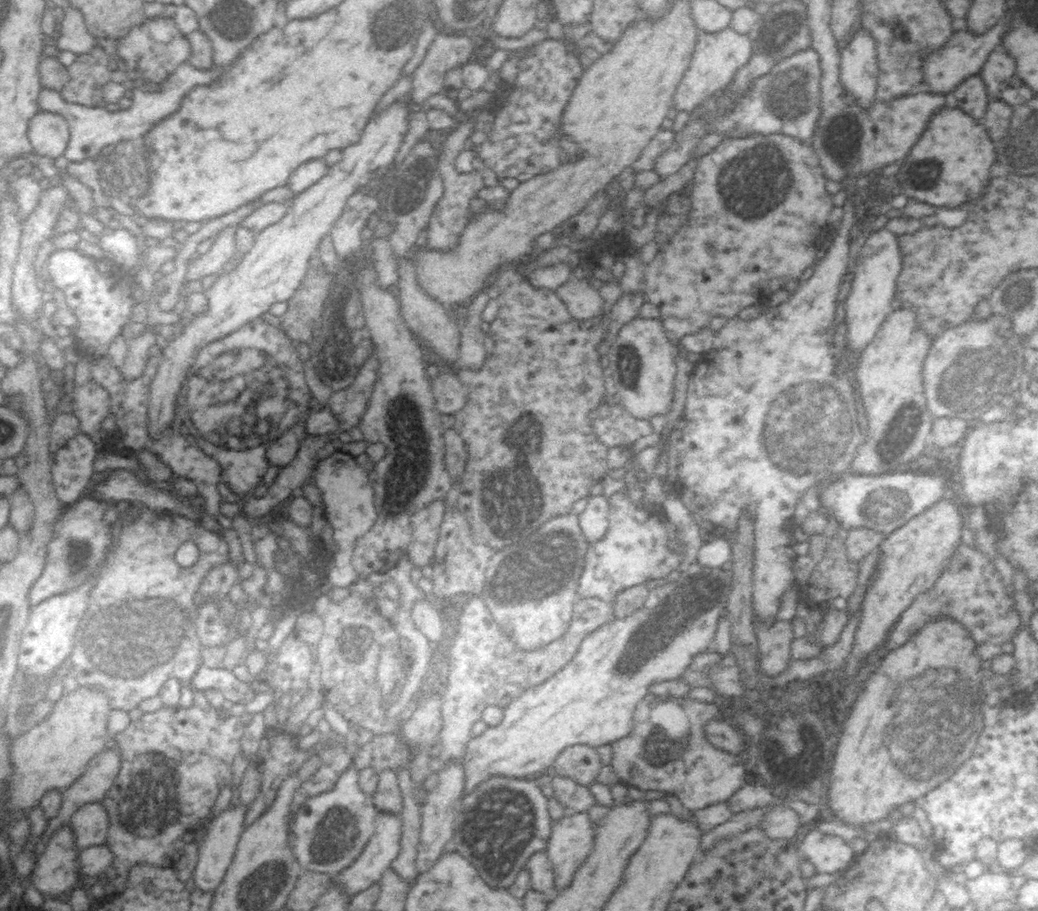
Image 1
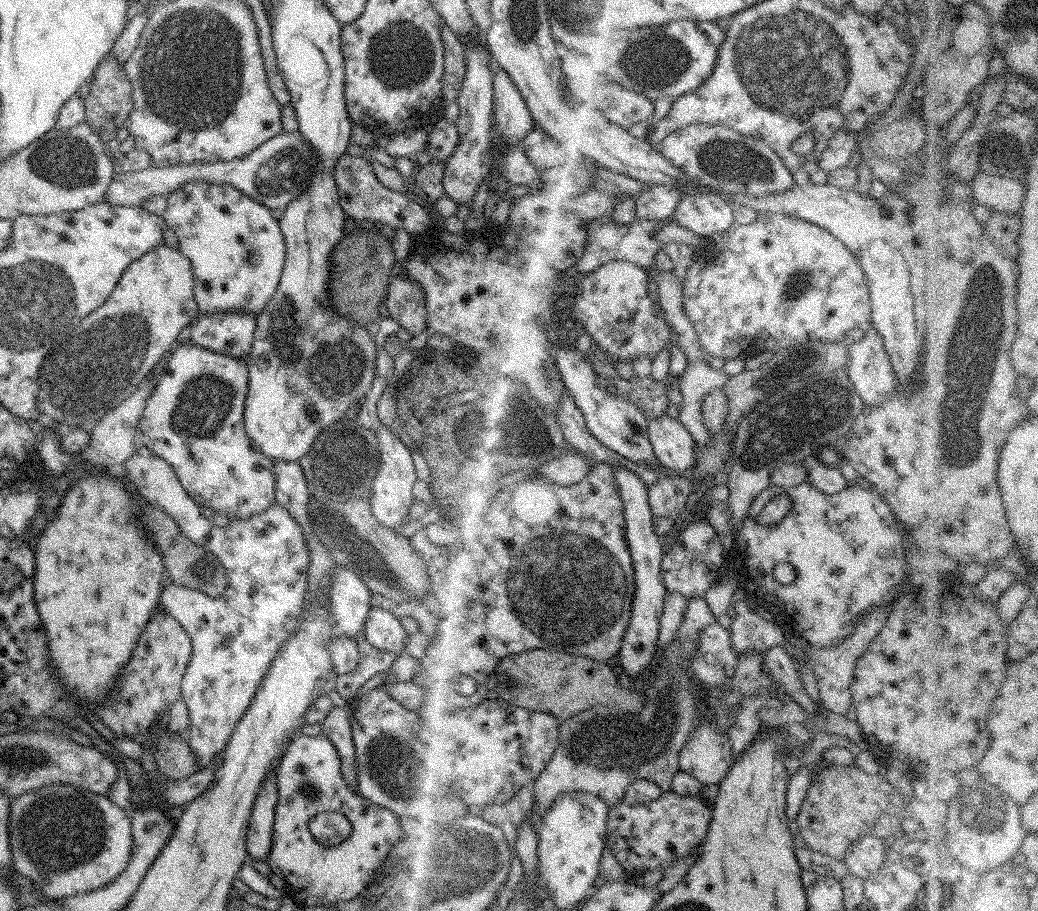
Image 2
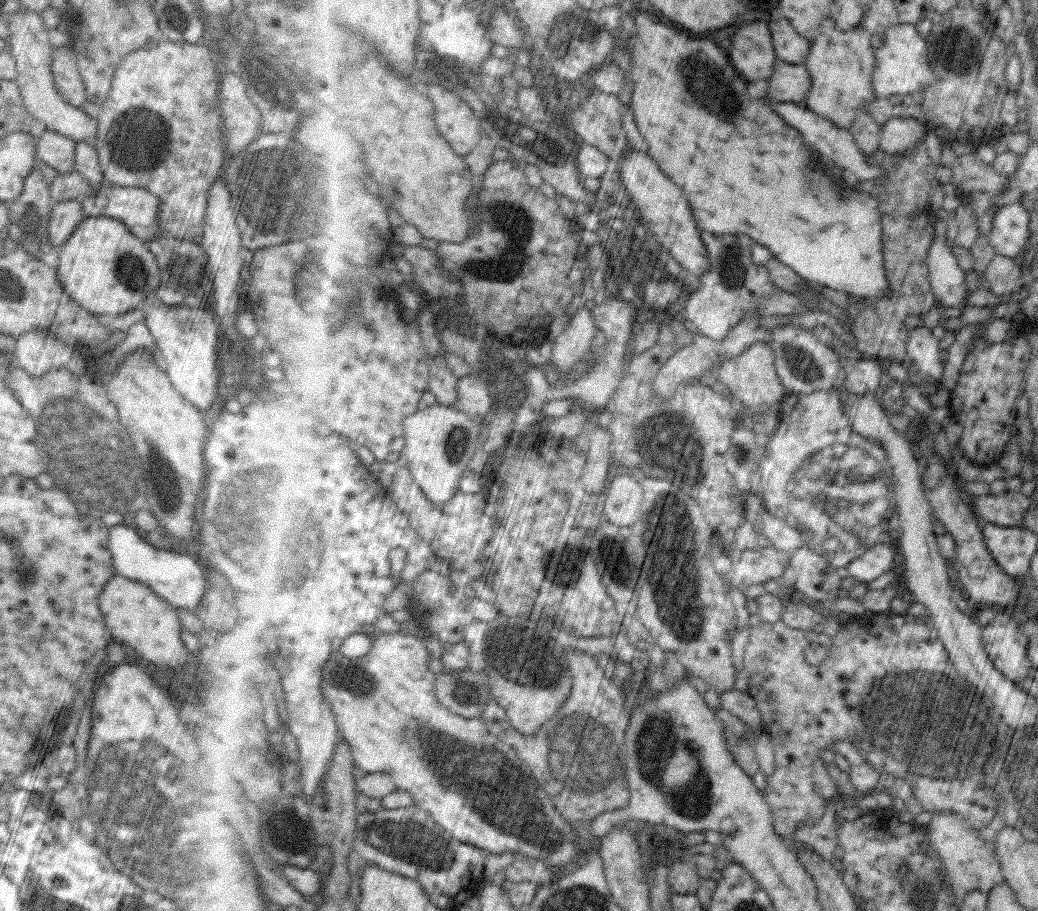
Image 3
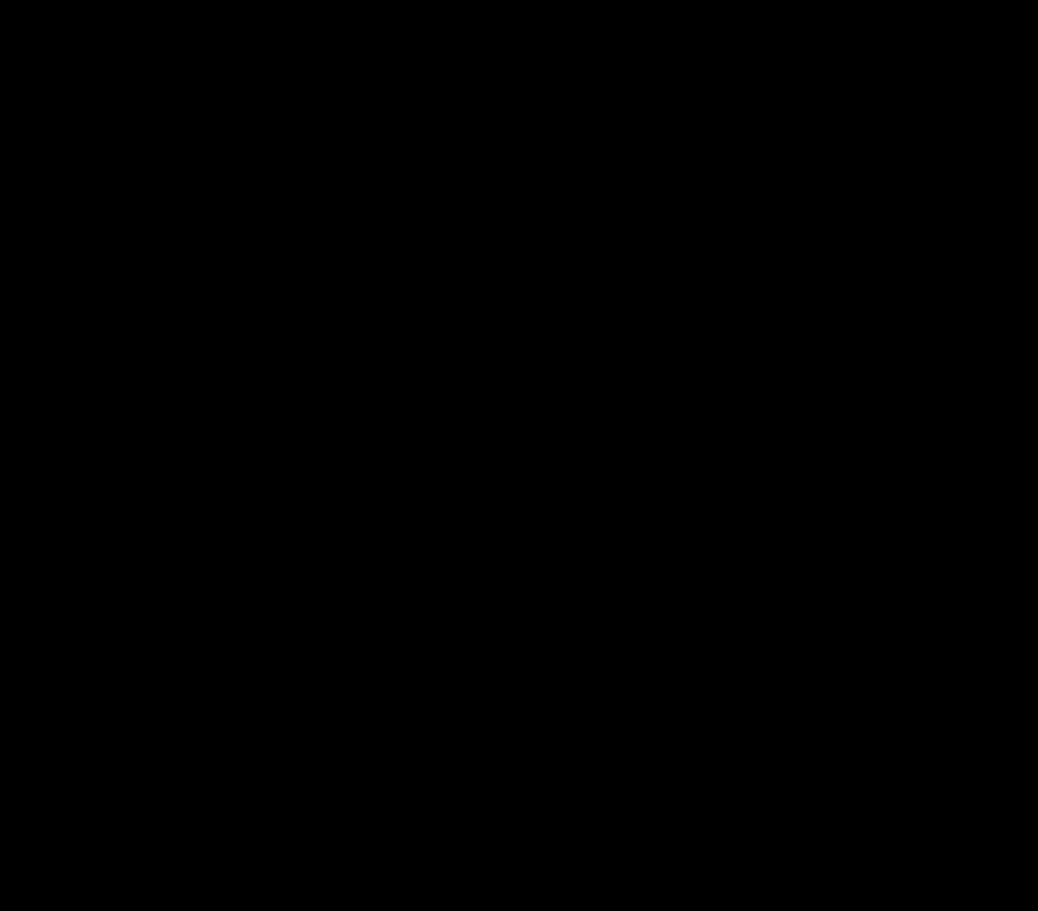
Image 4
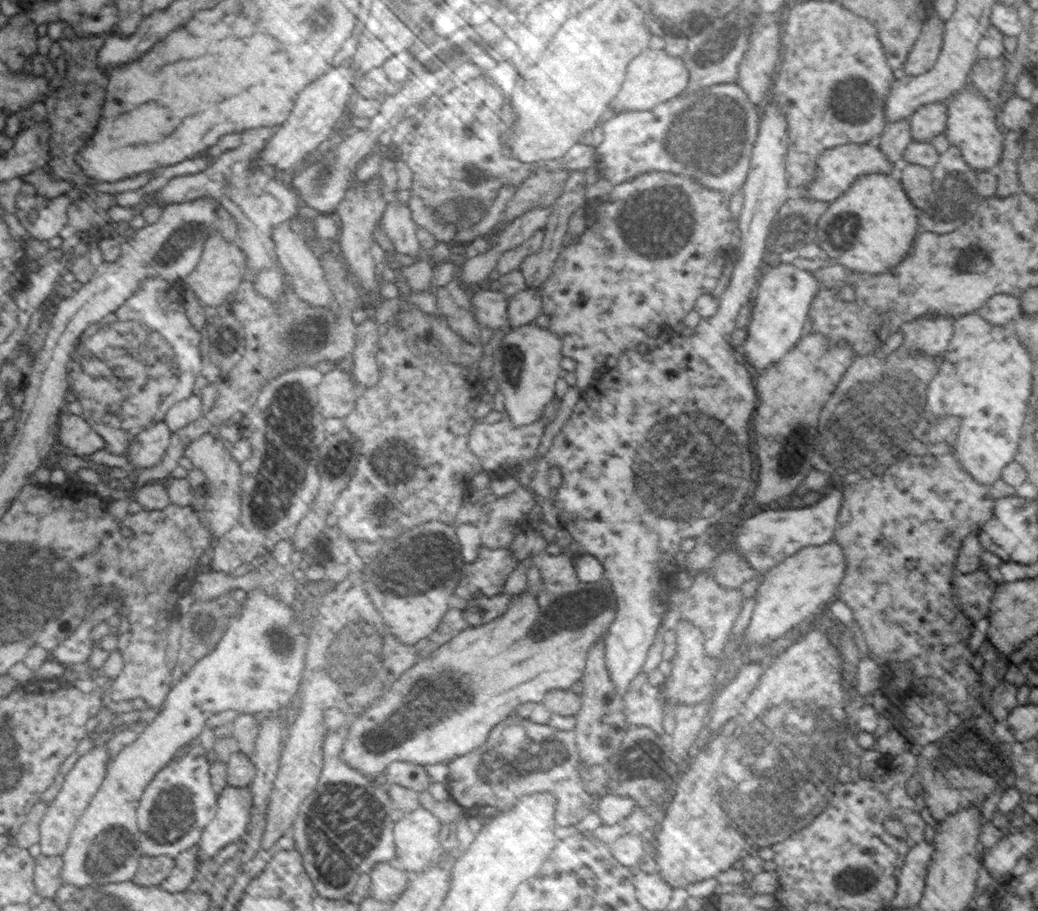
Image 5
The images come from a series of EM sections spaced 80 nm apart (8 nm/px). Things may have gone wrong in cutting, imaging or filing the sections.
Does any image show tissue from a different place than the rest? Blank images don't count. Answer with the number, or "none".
2

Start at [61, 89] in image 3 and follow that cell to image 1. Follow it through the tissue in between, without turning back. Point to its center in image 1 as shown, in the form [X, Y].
[989, 6]

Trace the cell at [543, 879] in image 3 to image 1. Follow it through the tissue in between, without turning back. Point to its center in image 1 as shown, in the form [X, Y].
[582, 763]

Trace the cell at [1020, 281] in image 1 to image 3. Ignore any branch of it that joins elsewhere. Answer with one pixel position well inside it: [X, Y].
[36, 354]

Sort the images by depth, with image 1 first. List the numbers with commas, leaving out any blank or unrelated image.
1, 5, 3

